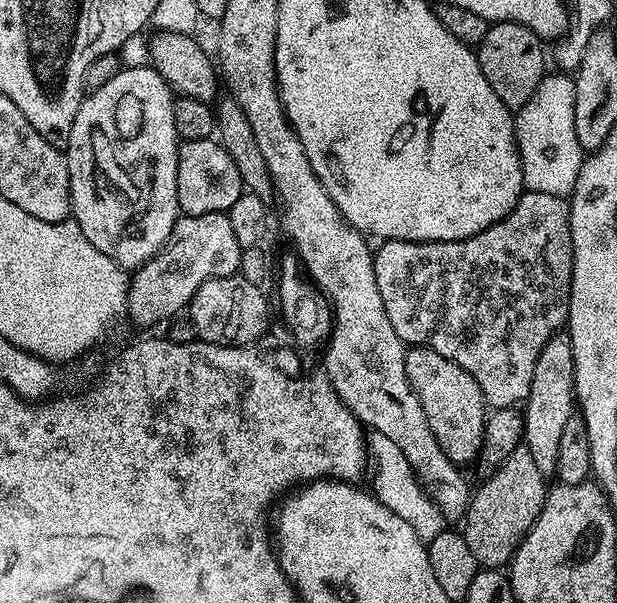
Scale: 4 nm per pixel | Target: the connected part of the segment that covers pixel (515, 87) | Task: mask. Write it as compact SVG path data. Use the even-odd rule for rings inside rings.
M514 20L490 23L483 42L476 45L475 51L479 66L483 70L483 78L487 78L487 82L491 82L491 90L495 90L495 94L499 94L499 102L503 102L503 106L507 106L510 110L519 110L533 97L535 90L547 75L547 69L545 69L547 48L545 52L544 47L546 48L546 45L541 37L536 36L527 26L516 24Z

